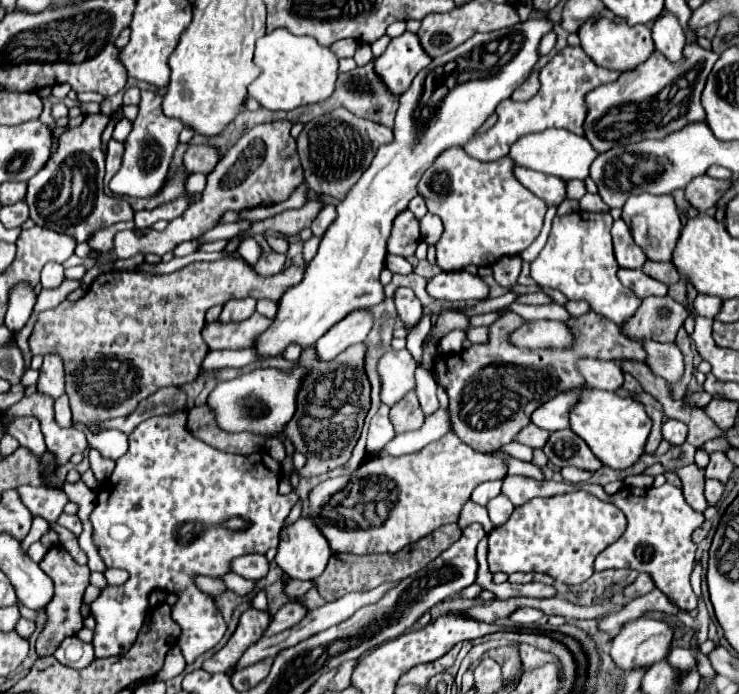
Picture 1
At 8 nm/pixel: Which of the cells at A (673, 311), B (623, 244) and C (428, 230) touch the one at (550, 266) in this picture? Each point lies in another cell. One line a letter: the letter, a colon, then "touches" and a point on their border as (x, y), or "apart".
A: touches (633, 314)
B: touches (612, 245)
C: apart

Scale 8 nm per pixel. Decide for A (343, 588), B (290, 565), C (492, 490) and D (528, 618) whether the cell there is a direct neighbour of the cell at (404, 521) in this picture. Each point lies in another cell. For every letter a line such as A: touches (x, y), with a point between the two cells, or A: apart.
A: touches (400, 549)
B: touches (321, 534)
C: touches (482, 483)
D: apart

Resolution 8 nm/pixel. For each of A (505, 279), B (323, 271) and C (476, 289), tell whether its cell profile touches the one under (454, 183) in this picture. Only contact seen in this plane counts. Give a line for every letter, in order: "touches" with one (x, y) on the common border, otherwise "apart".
A: touches (503, 256)
B: touches (434, 163)
C: touches (452, 271)

